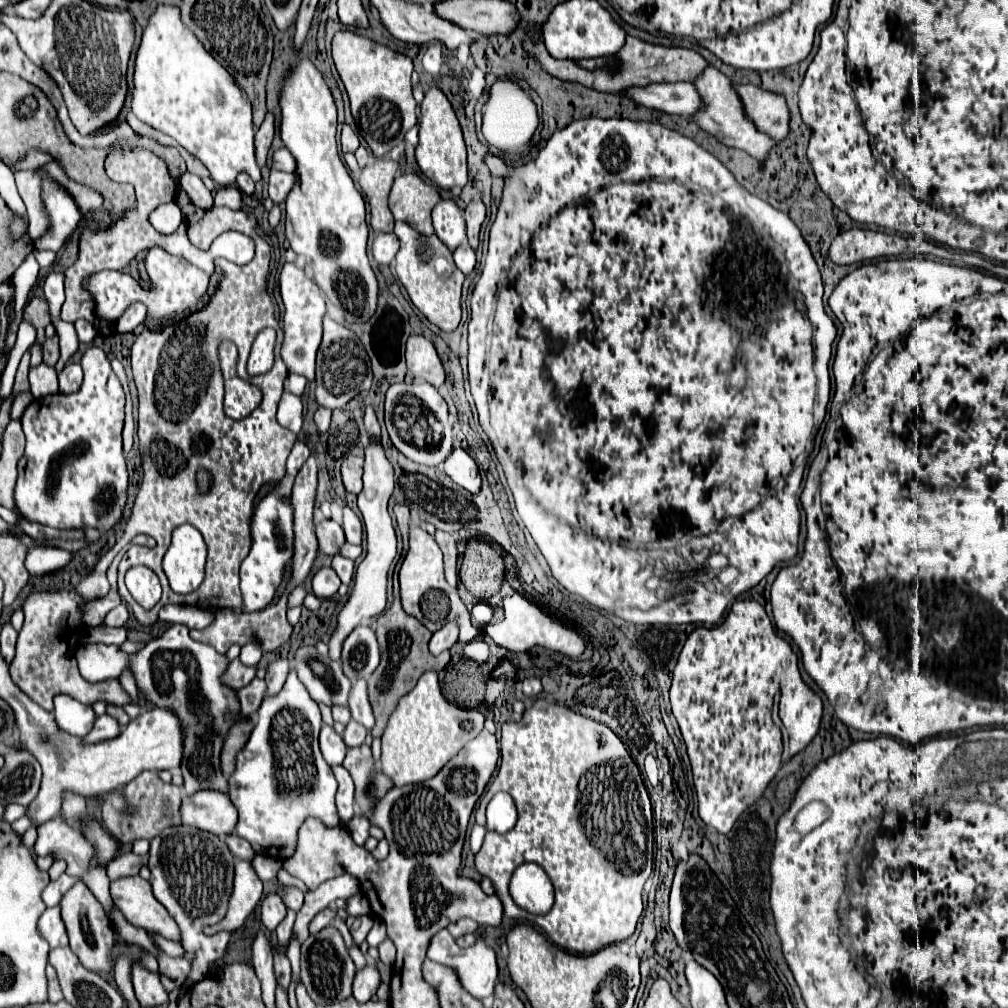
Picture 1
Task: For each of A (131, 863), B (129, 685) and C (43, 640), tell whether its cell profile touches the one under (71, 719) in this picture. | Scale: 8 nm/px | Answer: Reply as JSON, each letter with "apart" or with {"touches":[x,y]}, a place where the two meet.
{"A":"apart","B":"apart","C":{"touches":[69,695]}}

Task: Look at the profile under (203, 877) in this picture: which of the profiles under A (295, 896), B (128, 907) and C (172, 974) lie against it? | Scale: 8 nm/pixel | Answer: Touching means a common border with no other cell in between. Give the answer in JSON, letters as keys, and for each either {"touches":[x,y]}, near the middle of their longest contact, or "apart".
{"A":"apart","B":{"touches":[165,909]},"C":{"touches":[188,972]}}

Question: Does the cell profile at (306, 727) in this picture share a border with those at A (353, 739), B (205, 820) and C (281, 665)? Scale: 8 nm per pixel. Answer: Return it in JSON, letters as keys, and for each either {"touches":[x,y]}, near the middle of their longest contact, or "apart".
{"A":"apart","B":{"touches":[236,810]},"C":{"touches":[282,687]}}

